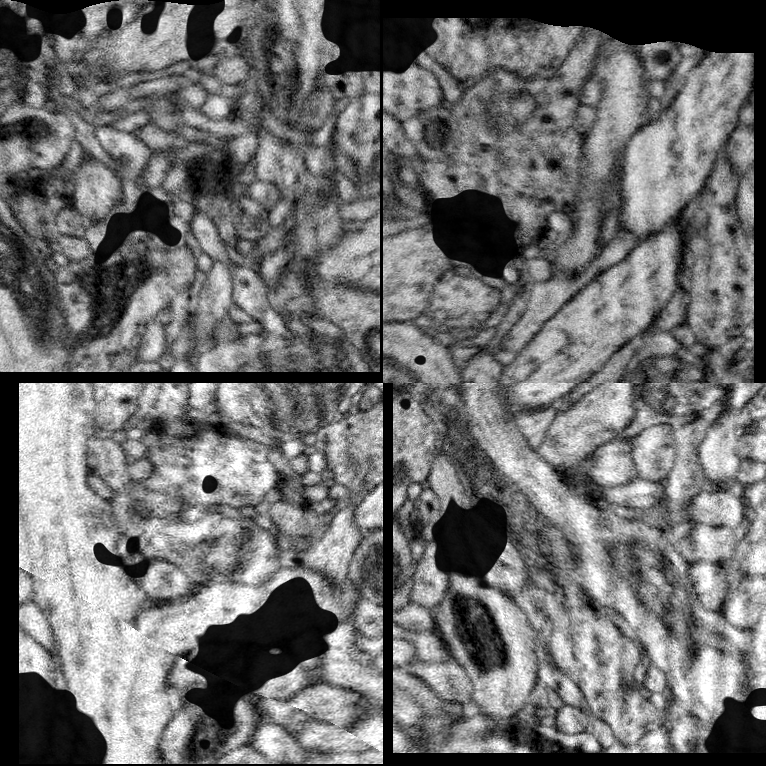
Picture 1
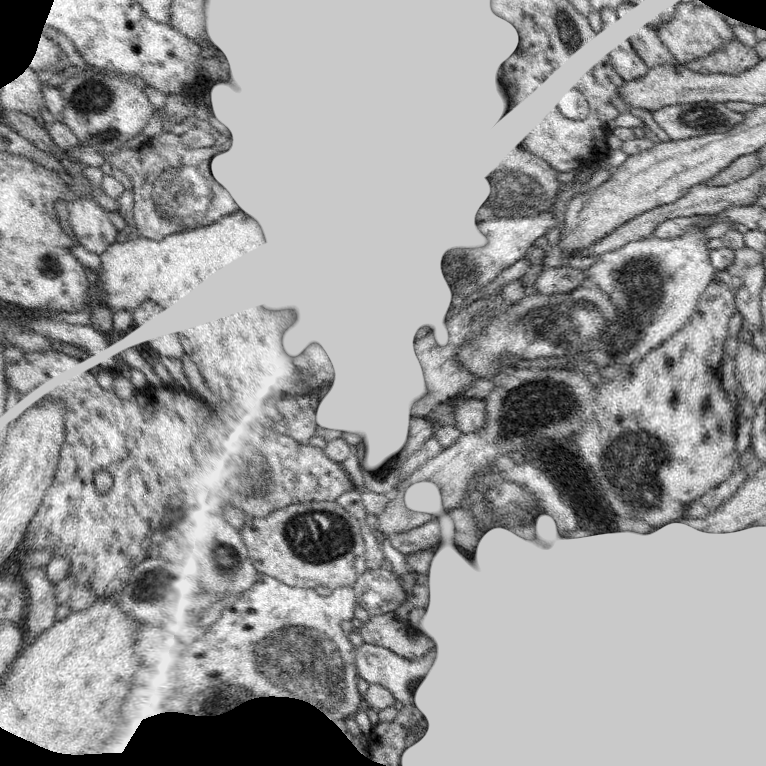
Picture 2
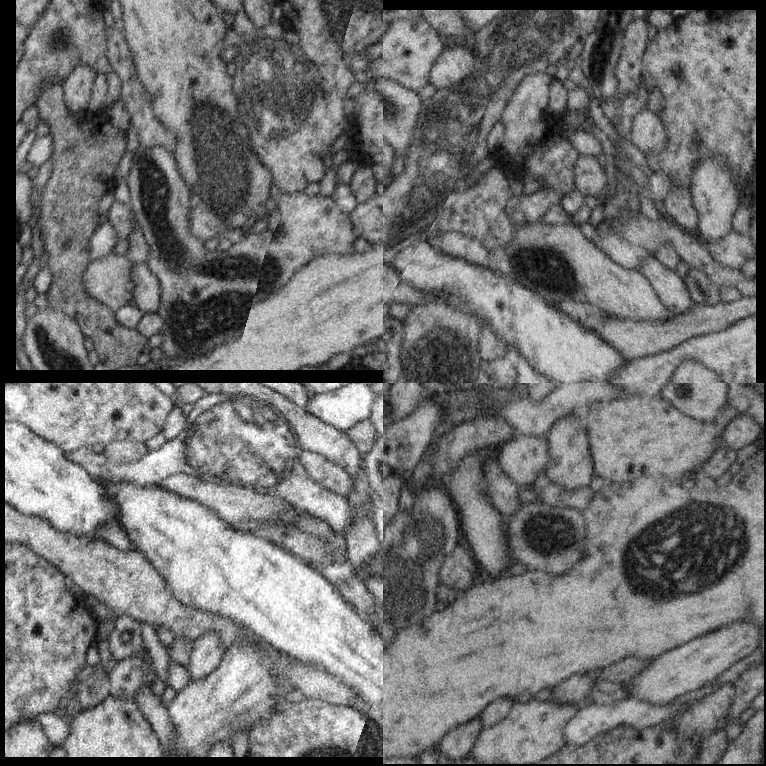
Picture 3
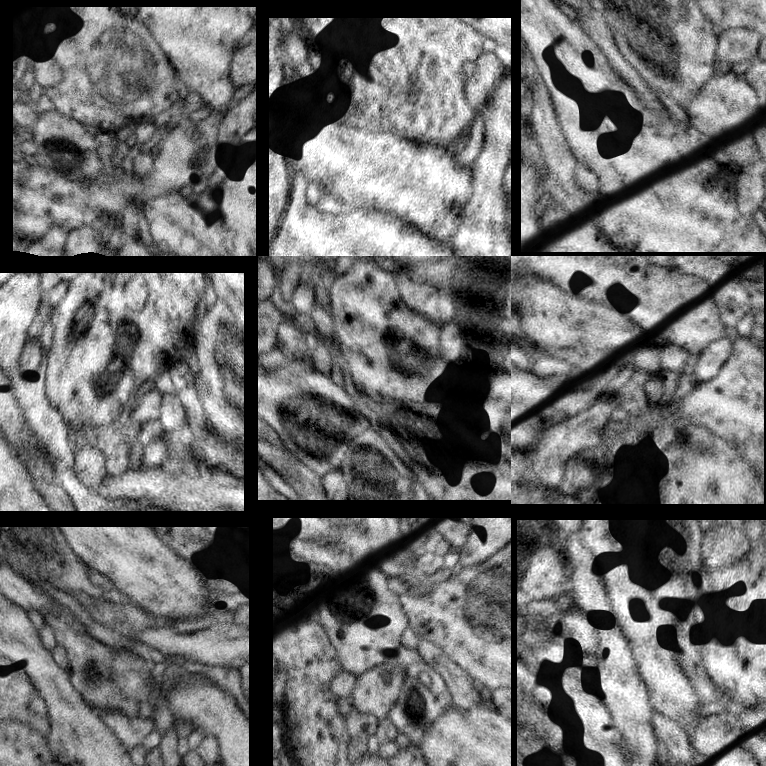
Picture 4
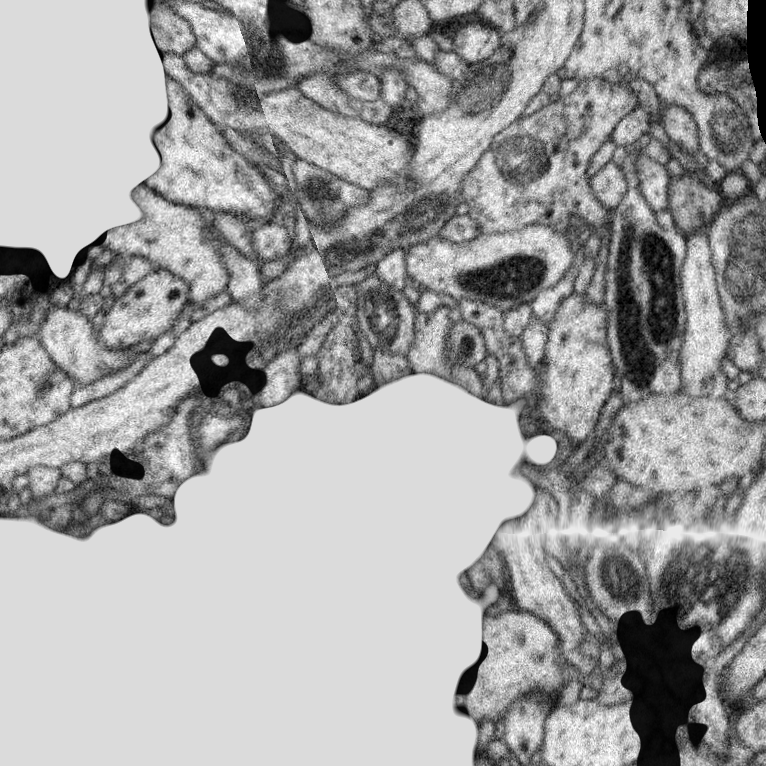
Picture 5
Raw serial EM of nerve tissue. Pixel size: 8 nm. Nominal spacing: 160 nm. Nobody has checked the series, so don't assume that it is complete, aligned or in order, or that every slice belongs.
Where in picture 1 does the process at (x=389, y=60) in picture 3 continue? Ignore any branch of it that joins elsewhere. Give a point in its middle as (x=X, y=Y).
(x=717, y=544)

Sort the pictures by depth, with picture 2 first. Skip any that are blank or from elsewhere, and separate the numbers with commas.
2, 4, 5, 1, 3

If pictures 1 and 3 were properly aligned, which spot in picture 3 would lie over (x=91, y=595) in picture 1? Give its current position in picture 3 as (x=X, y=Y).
(x=482, y=631)

